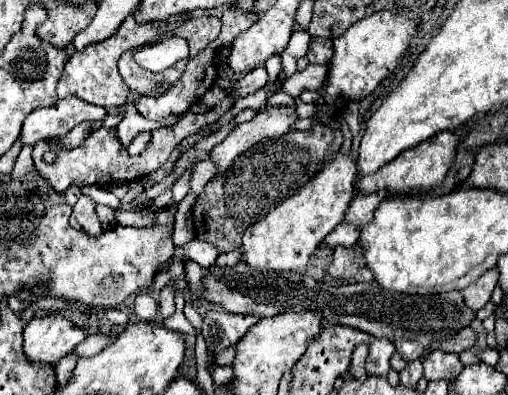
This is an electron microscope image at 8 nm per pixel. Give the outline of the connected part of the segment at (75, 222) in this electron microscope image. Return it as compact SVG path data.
M80 196L80 200L74 204L72 216L70 216L70 226L76 230L84 230L90 236L98 236L102 232L98 216L96 216L96 202L88 196Z

